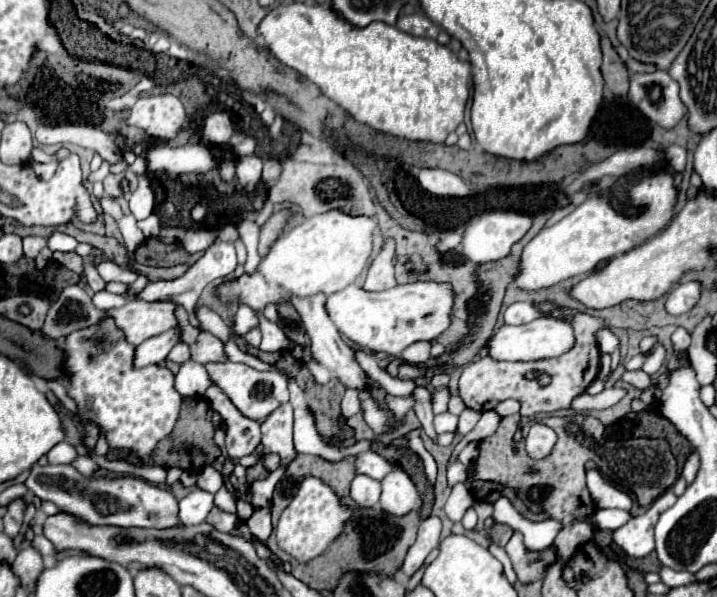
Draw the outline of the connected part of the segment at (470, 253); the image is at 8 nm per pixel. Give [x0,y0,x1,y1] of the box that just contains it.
[461,212,531,264]

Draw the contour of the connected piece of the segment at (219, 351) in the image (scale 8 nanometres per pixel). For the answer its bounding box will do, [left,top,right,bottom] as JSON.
[191,332,227,364]

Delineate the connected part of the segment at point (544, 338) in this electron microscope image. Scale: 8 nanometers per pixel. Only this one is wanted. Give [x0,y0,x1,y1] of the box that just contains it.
[485,318,573,362]

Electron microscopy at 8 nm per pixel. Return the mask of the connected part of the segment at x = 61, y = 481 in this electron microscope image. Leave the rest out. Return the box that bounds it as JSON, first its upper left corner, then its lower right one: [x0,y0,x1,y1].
[25,464,179,528]

